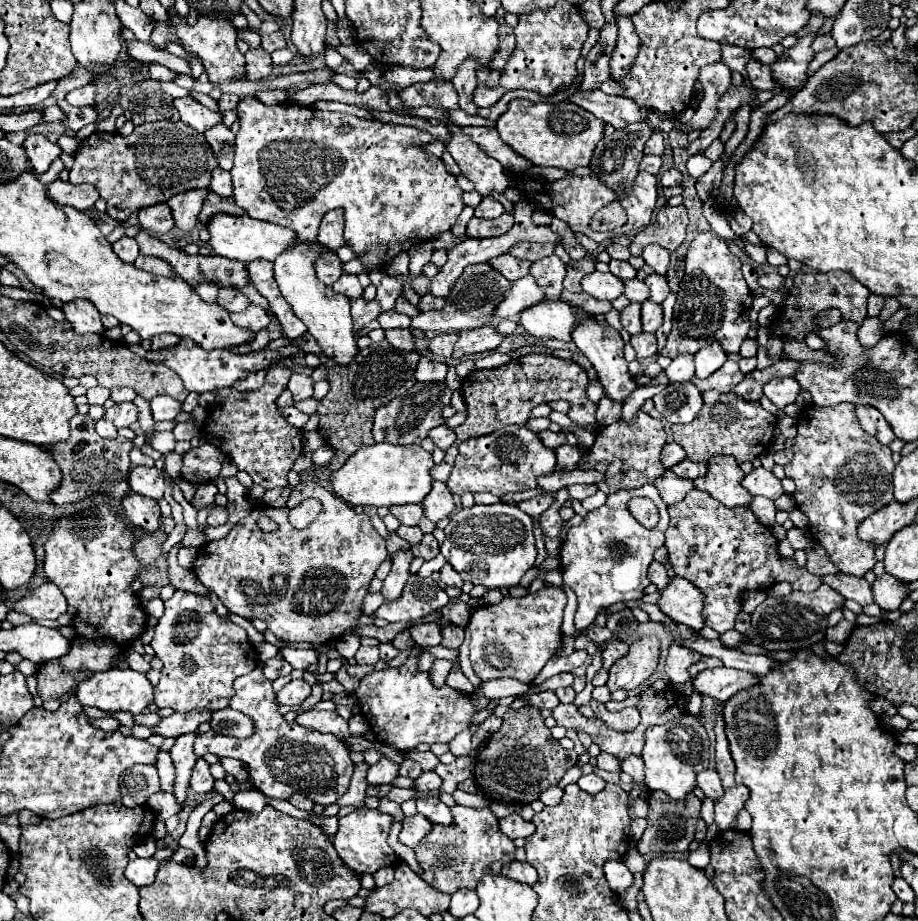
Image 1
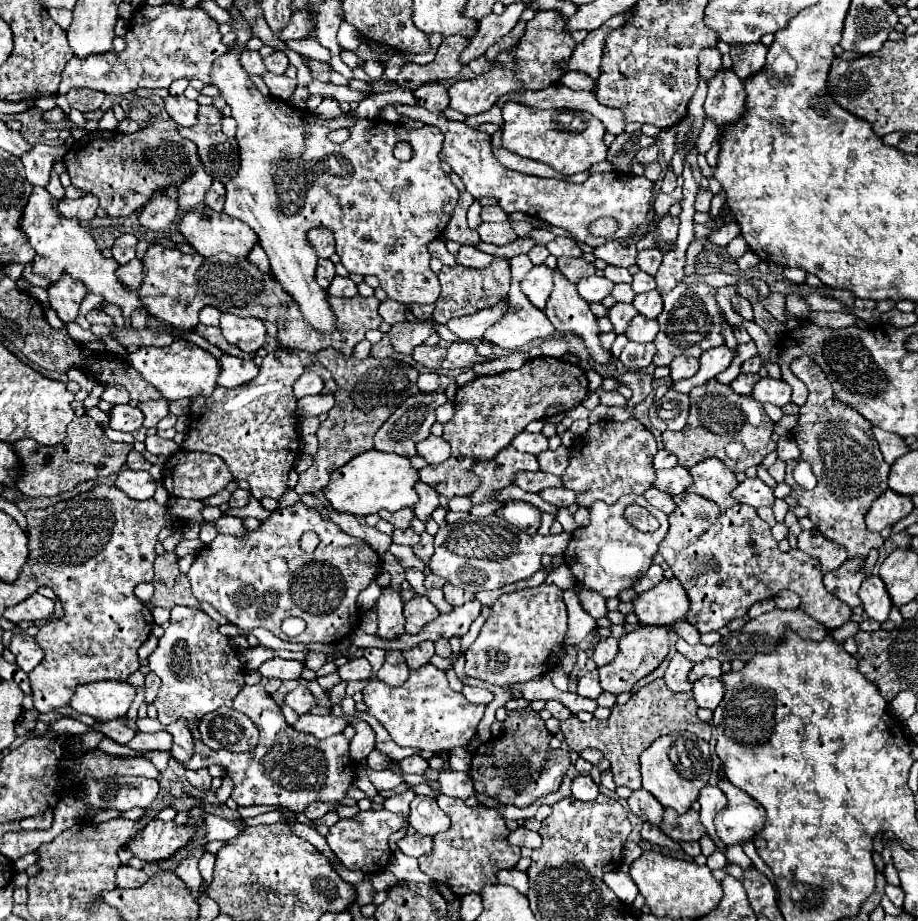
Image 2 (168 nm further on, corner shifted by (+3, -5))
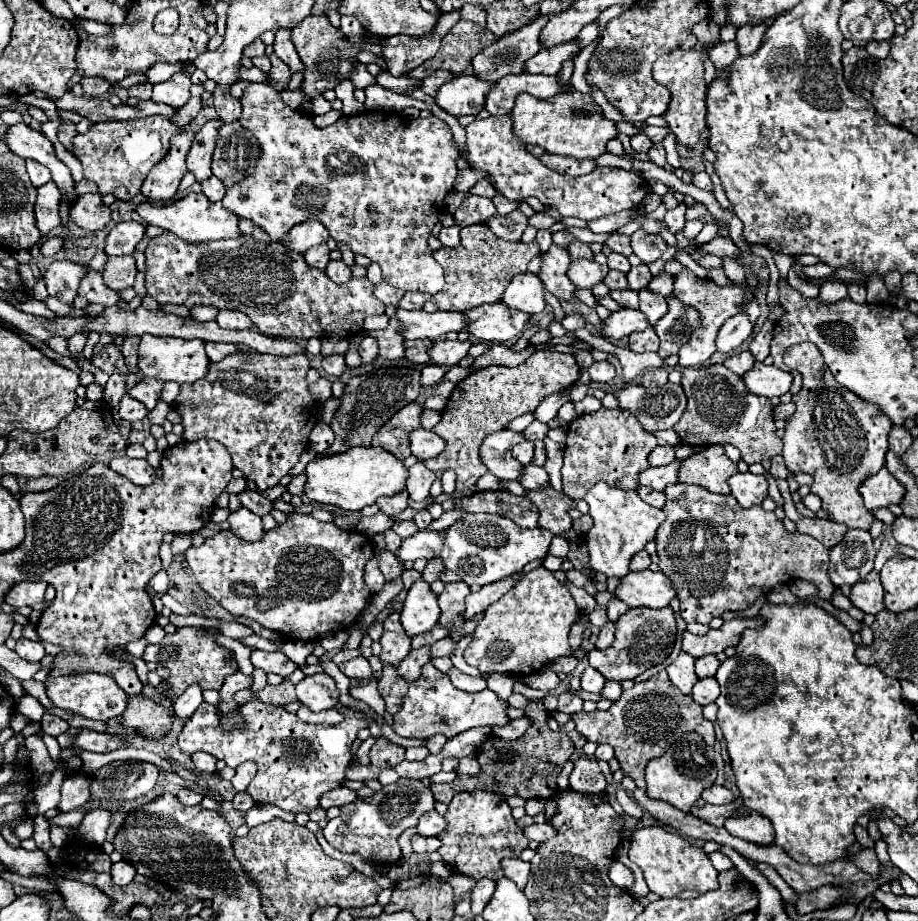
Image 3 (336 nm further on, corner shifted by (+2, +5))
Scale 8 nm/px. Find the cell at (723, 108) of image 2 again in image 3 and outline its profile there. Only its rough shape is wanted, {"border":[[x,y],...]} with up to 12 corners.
{"border":[[719,42],[709,52],[717,70],[737,56],[737,42]]}

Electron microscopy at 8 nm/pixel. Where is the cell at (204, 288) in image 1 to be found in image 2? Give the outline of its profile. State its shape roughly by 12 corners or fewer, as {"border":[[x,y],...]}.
{"border":[[206,306],[200,310],[200,324],[218,326],[220,310]]}

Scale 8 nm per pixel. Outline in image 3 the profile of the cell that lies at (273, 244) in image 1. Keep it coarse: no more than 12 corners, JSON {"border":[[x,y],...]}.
{"border":[[203,192],[137,214],[187,242],[237,238],[239,220]]}

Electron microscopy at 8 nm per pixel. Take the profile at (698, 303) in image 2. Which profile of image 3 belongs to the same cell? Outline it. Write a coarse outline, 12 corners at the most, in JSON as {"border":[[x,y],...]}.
{"border":[[667,298],[669,312],[653,326],[659,356],[677,354],[689,342],[697,314]]}

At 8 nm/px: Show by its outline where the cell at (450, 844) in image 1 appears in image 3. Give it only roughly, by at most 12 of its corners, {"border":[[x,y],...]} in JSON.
{"border":[[459,792],[439,834],[441,858],[475,880],[529,838],[501,794]]}

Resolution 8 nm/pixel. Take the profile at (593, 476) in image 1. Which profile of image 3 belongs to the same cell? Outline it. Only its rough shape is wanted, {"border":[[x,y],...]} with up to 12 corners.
{"border":[[489,434],[481,444],[483,466],[497,478],[517,478],[521,464],[511,448],[523,434]]}

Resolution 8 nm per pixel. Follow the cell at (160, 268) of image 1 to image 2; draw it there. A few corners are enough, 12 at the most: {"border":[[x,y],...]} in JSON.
{"border":[[138,258],[120,266],[120,282],[138,288],[144,280],[144,266]]}

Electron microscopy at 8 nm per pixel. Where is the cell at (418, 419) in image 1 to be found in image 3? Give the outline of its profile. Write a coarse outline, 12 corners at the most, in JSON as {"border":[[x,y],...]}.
{"border":[[421,404],[401,408],[371,446],[405,460],[409,434],[421,428]]}

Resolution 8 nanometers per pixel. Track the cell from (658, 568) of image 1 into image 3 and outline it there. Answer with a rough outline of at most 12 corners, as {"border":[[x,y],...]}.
{"border":[[645,550],[631,560],[631,570],[647,570],[651,564]]}

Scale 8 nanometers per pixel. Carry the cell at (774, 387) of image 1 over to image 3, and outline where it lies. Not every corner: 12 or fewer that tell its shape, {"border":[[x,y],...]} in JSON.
{"border":[[755,362],[743,374],[747,390],[767,398],[789,392],[793,378]]}

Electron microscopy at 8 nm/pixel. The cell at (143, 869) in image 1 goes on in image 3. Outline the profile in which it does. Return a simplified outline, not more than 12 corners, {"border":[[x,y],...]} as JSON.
{"border":[[129,862],[111,866],[111,880],[117,886],[127,886],[135,878]]}

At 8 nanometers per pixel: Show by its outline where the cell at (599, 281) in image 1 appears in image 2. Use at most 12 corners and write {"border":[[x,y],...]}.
{"border":[[586,276],[578,294],[586,302],[602,302],[614,288],[604,276]]}

